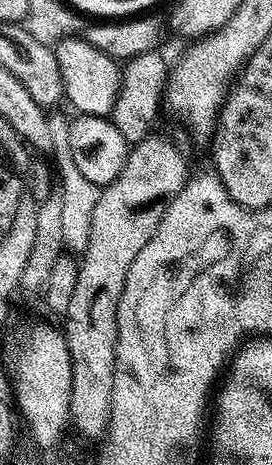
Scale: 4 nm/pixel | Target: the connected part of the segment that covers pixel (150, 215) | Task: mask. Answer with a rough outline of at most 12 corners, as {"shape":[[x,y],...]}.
{"shape":[[151,135],[101,190],[64,314],[70,420],[110,427],[128,271],[185,187]]}

